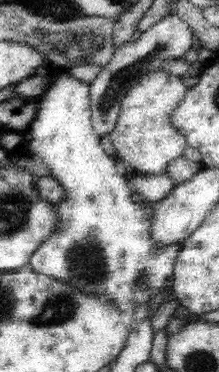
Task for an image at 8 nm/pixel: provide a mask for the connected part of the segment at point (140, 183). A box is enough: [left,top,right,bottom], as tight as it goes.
[128,173,175,203]

